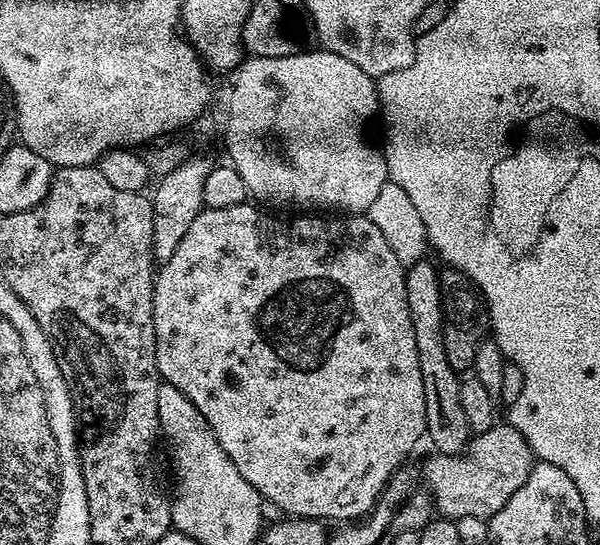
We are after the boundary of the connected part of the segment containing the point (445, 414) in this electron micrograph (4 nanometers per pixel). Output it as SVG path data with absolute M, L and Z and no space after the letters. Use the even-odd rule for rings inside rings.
M422 258L406 269L405 285L407 286L407 306L411 313L411 324L415 331L415 346L419 355L419 370L423 377L425 400L425 427L426 437L433 444L433 450L440 454L462 453L471 438L467 416L459 401L460 377L447 360L446 347L443 346L445 337L445 314L443 312L443 289L441 286L440 271L436 269L428 259Z

